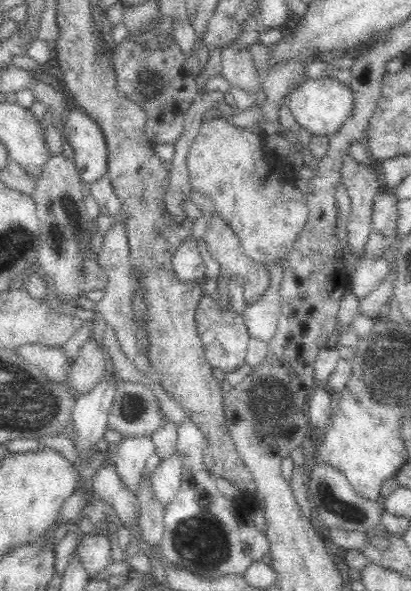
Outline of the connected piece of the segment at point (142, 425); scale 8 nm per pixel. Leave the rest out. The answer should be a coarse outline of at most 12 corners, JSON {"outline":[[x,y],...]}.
{"outline":[[123,381],[108,427],[152,437],[169,419],[147,385]]}

